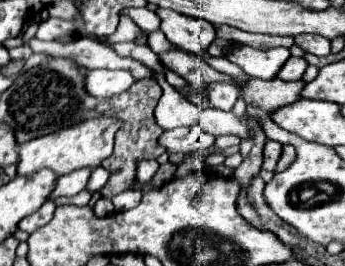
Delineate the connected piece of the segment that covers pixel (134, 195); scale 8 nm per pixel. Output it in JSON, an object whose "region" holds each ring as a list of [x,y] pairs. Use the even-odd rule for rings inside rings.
{"region":[[[124,191],[124,193],[114,195],[112,203],[114,203],[116,211],[120,211],[120,209],[132,209],[132,207],[136,207],[140,199],[142,199],[140,191]]]}

